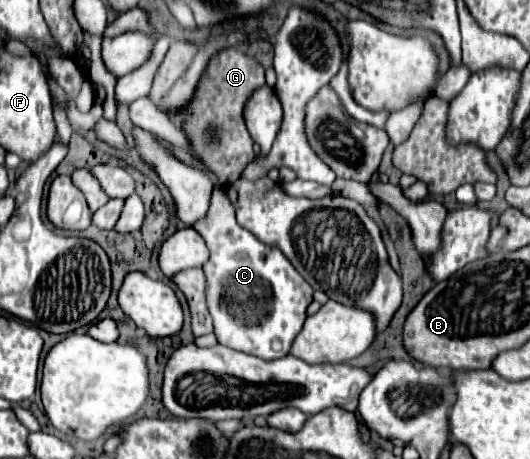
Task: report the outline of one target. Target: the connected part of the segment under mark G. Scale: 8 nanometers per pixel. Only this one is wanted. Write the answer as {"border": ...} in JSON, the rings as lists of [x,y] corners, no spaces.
{"border":[[[226,48],[210,60],[192,104],[188,104],[180,114],[184,132],[192,144],[192,152],[220,178],[222,186],[238,180],[248,162],[256,158],[252,150],[254,142],[244,122],[244,106],[252,92],[264,84],[264,68],[256,60],[248,58],[238,48]]]}

